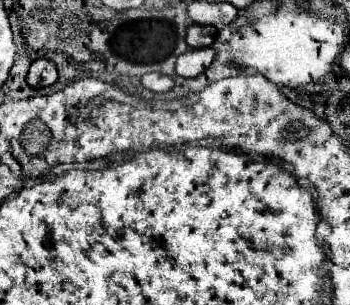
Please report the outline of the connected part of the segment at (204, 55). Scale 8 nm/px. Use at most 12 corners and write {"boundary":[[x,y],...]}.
{"boundary":[[214,48],[180,54],[176,74],[194,78],[214,60]]}

